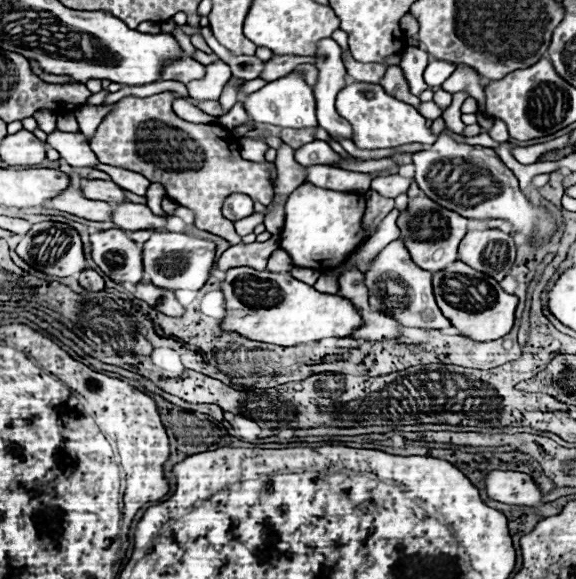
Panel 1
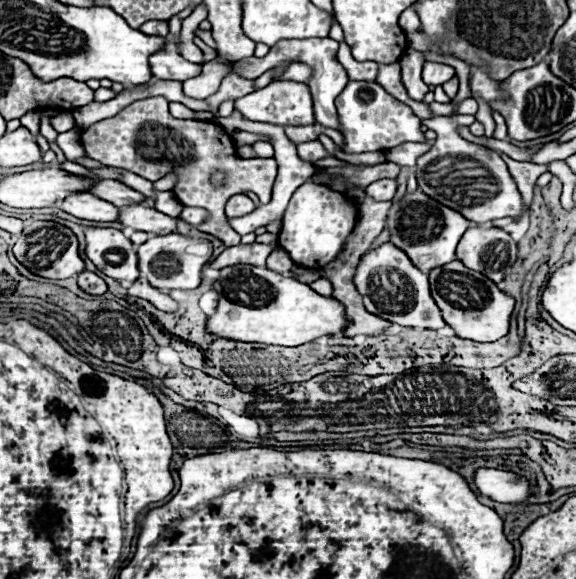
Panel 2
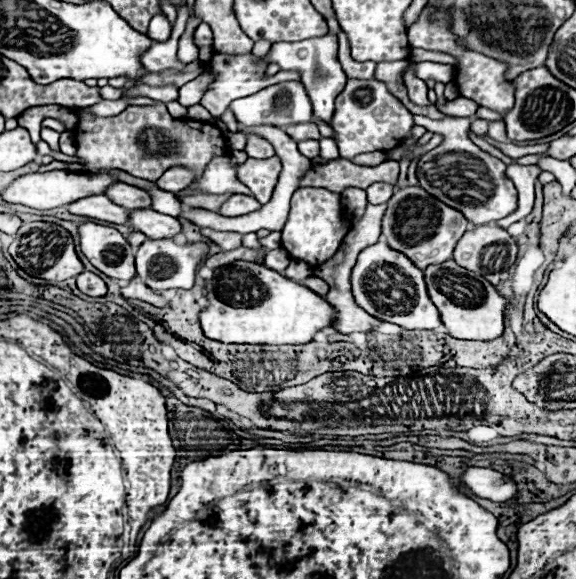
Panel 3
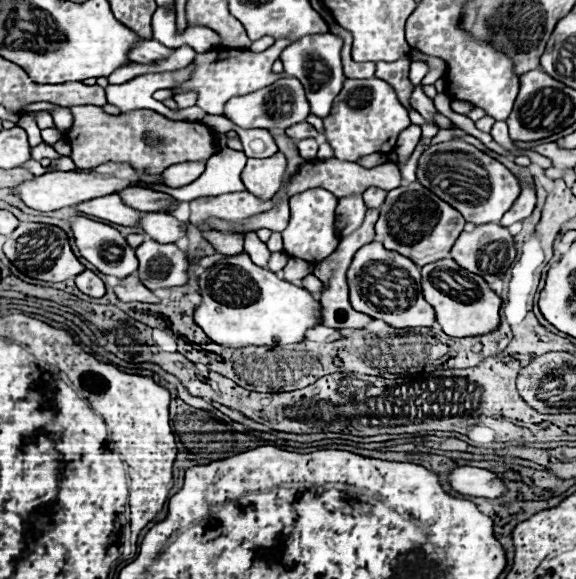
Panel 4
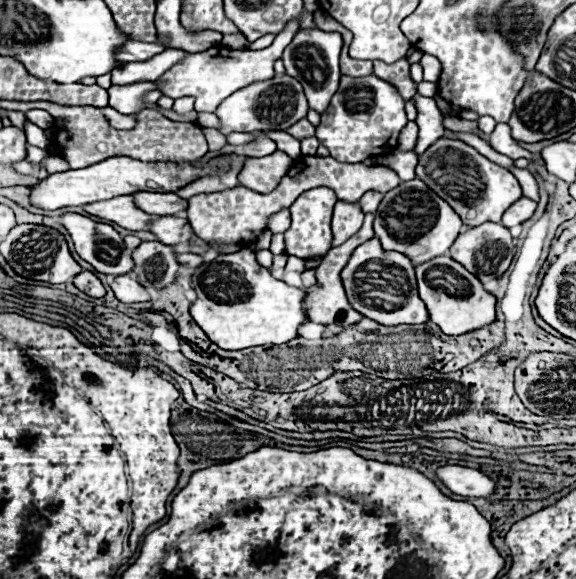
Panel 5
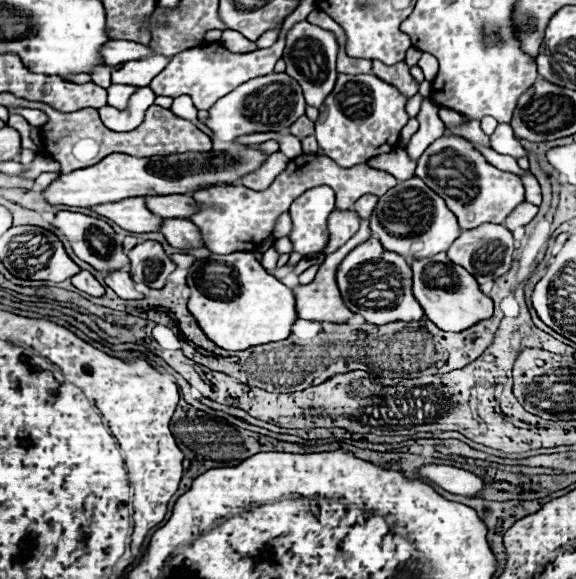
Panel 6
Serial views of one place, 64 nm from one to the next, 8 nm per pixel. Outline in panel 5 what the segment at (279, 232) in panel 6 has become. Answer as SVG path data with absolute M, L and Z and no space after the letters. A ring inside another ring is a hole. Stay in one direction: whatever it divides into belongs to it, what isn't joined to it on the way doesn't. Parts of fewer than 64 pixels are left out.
M284 208L284 210L276 212L274 216L270 216L270 220L268 220L268 230L272 230L274 234L282 234L282 232L286 232L288 228L290 228L290 212L288 212L288 208Z

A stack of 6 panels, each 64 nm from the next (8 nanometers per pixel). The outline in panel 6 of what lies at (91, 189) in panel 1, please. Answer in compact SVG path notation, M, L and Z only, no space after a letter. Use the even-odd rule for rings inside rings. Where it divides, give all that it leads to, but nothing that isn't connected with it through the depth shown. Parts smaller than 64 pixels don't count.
M146 196L144 202L160 218L190 218L196 212L192 196Z

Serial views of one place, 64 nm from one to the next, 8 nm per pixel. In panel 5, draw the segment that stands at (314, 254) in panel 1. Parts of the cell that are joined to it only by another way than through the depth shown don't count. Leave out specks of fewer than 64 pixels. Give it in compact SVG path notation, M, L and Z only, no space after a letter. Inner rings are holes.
M318 186L318 188L312 188L308 192L302 192L302 196L298 196L298 200L294 200L294 204L290 206L292 226L284 232L286 254L298 256L302 260L326 256L326 252L332 248L330 222L332 222L332 208L334 208L336 200L338 200L336 194L330 188L324 188L324 186Z

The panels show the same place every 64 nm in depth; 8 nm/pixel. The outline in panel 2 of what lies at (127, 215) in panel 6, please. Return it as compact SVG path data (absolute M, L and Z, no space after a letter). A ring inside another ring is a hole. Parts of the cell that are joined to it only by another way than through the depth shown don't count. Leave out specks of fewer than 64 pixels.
M76 192L74 196L68 196L66 200L60 200L54 206L76 218L84 218L84 220L92 220L92 222L118 220L118 208L114 204L100 200L88 192Z

